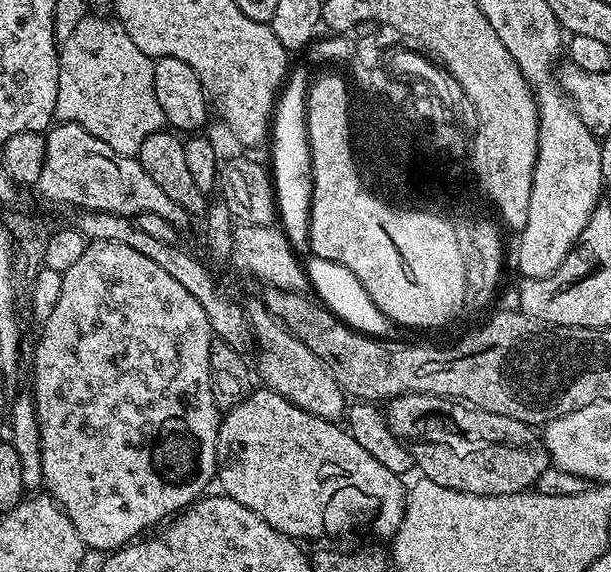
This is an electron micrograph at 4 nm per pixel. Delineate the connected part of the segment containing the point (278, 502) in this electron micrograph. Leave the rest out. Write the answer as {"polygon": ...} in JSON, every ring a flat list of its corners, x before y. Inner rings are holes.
{"polygon":[[266,387,254,388,243,403,228,410,217,427,217,475,220,492,255,511,268,525,294,539,317,537,321,532,337,537,356,525,370,529,377,537,392,538,405,518,407,485,398,474,367,455,348,428,300,409,283,395]]}

